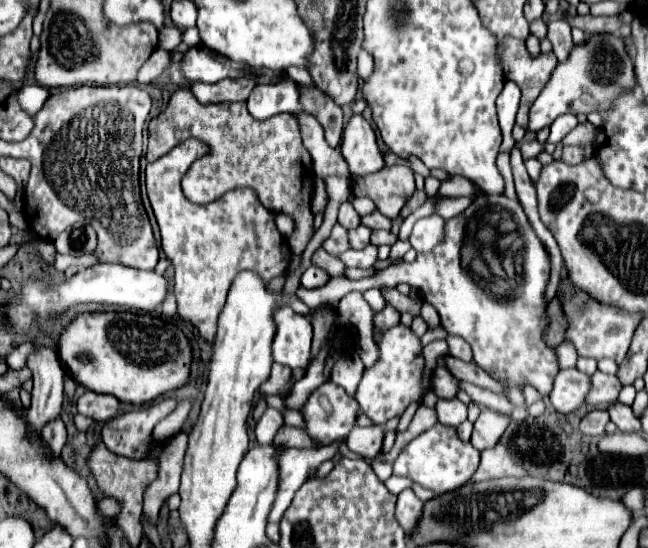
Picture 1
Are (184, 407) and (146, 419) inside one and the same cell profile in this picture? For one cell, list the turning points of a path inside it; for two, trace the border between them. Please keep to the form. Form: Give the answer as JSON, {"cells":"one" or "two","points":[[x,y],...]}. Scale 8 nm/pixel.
{"cells":"two","points":[[152,438],[153,429],[156,427],[156,424],[160,422],[160,420],[167,418],[176,409],[177,403]]}

